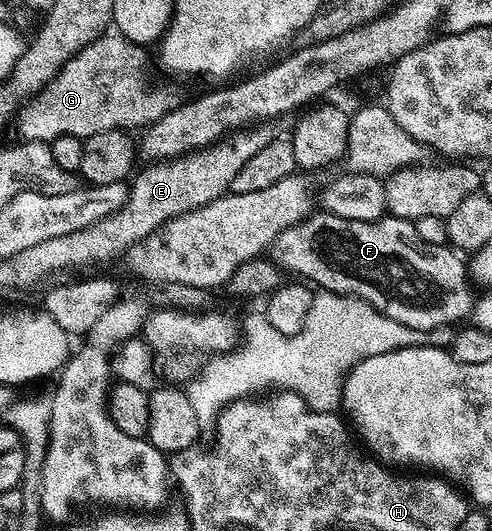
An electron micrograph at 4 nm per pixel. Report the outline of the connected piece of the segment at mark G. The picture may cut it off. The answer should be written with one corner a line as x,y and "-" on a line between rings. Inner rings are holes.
107,32
92,40
92,44
76,52
76,56
72,56
72,60
64,64
61,72
17,111
16,123
18,122
18,130
22,133
21,137
48,144
61,134
71,134
85,140
104,130
130,132
133,131
133,126
151,126
156,120
181,106
184,95
176,87
169,86
166,82
154,82
154,70
150,67
146,50
145,45
128,40
117,32

